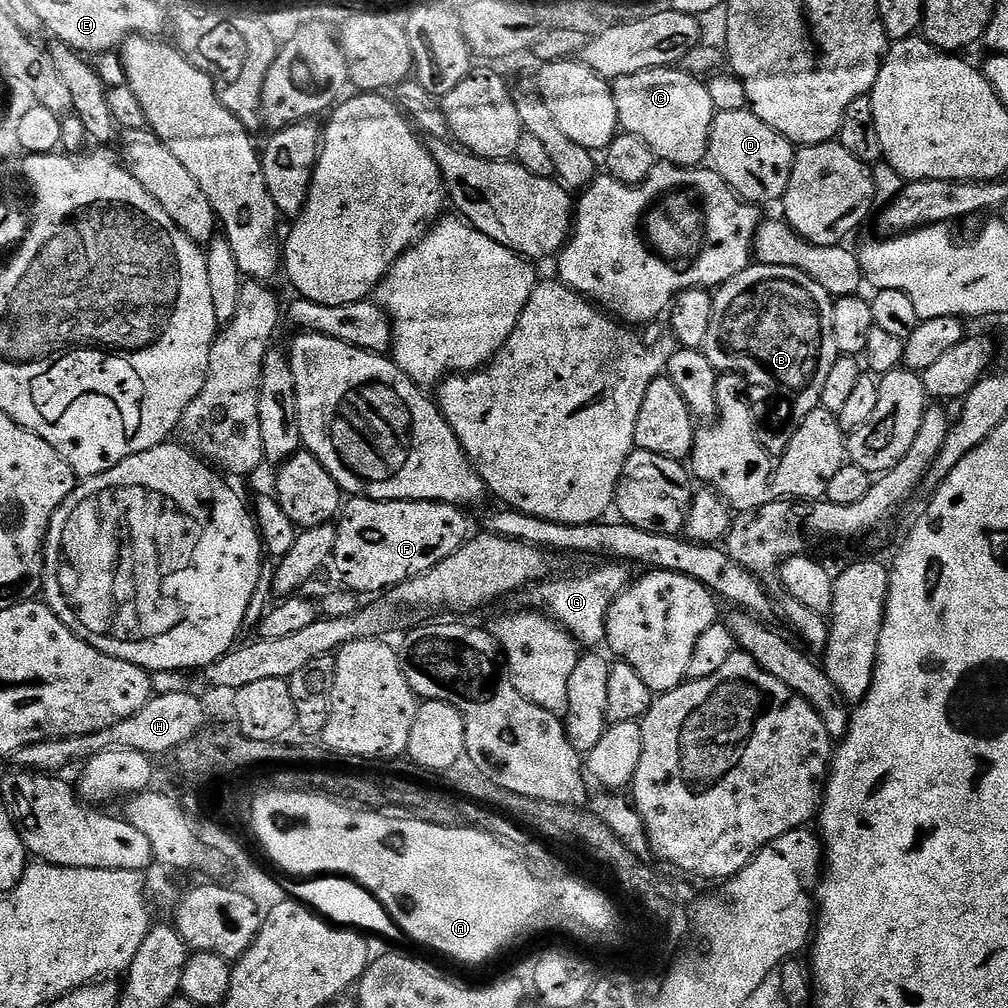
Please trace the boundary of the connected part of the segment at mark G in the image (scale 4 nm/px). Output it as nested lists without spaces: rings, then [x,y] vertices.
[[[604,562],[601,568],[592,568],[581,576],[564,576],[561,580],[549,578],[533,587],[532,600],[560,627],[565,628],[577,645],[601,643],[604,640],[604,620],[610,606],[630,583],[630,575],[623,563]]]

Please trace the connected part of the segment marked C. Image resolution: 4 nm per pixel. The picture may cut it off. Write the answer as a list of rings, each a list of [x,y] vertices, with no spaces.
[[[679,67],[651,68],[611,81],[619,127],[627,135],[642,138],[657,161],[695,168],[705,163],[712,119],[717,110],[703,79]]]

